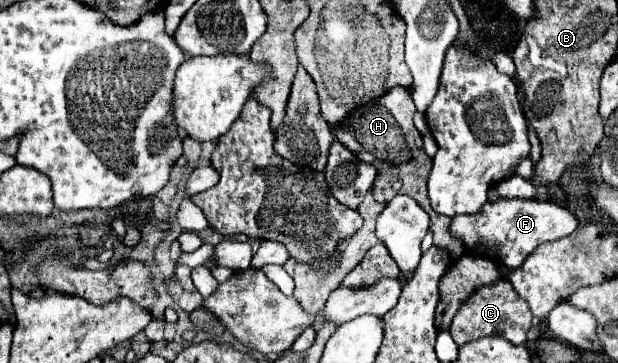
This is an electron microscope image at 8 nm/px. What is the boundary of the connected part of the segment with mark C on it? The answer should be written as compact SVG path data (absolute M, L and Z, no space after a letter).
M501 280L497 284L487 284L477 288L465 300L465 304L461 304L451 322L451 336L459 346L485 336L503 336L513 344L523 344L531 328L531 318L533 316L529 312L529 306L517 296L517 292L507 280Z

